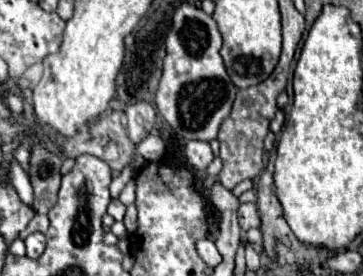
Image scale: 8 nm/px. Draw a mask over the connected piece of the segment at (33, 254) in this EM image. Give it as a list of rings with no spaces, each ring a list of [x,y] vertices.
[[[38,231],[30,233],[24,243],[26,243],[26,255],[30,259],[38,259],[44,253],[44,249],[46,249],[46,235],[38,233]]]

